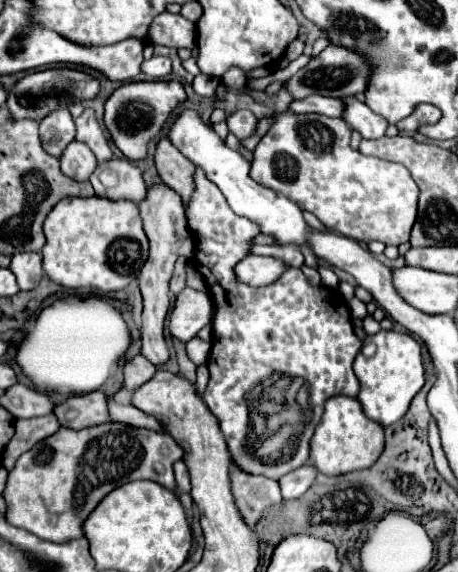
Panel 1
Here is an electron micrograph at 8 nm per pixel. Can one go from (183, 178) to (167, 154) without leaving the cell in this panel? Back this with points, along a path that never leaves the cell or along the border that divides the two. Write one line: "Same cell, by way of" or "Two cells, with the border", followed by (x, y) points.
Same cell, by way of (172, 166)

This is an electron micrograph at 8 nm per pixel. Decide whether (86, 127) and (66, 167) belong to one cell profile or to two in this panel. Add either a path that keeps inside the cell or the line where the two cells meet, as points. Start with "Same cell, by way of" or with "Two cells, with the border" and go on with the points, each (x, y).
Two cells, with the border (75, 140), (85, 142), (89, 146), (89, 149), (93, 150), (93, 153), (97, 158), (98, 164)

